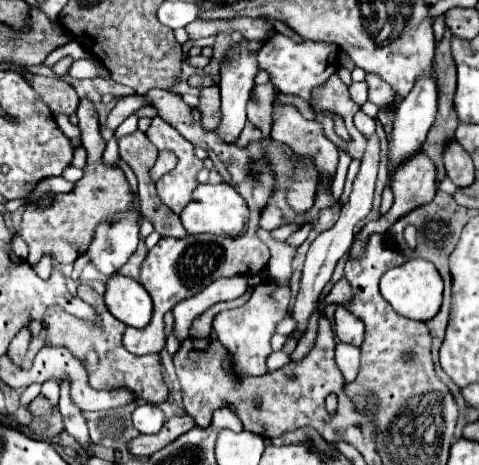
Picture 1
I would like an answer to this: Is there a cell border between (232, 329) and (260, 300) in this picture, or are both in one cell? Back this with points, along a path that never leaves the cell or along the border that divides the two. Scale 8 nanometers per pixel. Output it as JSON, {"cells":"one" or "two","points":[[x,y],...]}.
{"cells":"one","points":[[249,320]]}

